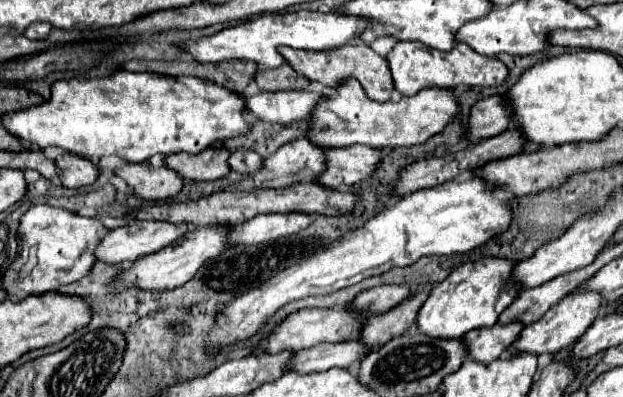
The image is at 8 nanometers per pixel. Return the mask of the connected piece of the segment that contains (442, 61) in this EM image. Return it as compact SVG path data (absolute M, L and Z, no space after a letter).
M397 42L395 48L387 54L387 62L391 68L395 90L403 96L413 96L423 88L455 88L455 86L499 86L507 78L507 66L489 56L481 56L473 52L467 44L455 44L451 52L437 52L417 42Z

